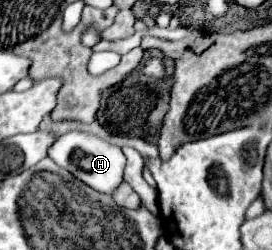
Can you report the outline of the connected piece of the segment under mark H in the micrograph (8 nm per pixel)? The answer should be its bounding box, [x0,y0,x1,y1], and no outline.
[49,131,125,195]

